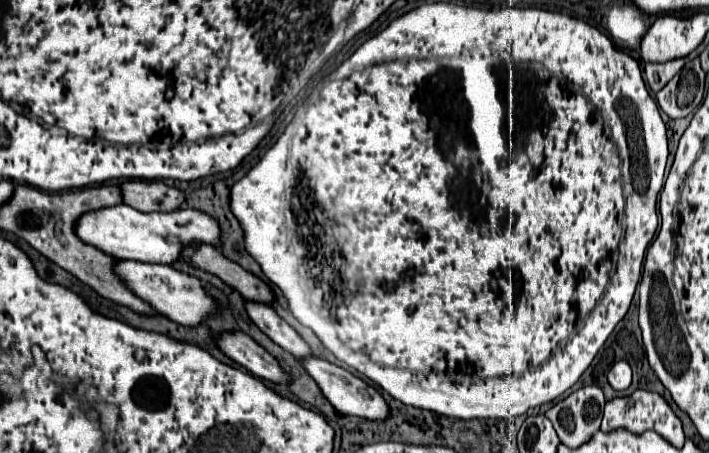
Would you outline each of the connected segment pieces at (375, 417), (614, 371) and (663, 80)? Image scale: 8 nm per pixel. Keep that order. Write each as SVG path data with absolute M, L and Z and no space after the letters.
M318 357L306 359L304 367L310 373L310 377L320 385L324 397L336 407L336 411L340 411L344 415L356 415L362 419L370 419L370 421L384 421L386 417L390 417L390 407L384 401L382 393L378 389L374 389L372 385L364 383L362 379L358 379L356 375L352 375L350 371L346 371L334 363L328 363L324 359L318 359Z
M618 361L618 363L610 369L610 373L608 373L608 383L610 383L612 389L616 389L616 391L628 389L630 383L632 383L632 369L630 369L630 365L628 365L626 361Z
M688 57L672 59L672 61L666 61L666 63L646 63L644 65L644 75L647 84L650 85L650 89L654 93L660 91L684 67L686 61L688 61Z

